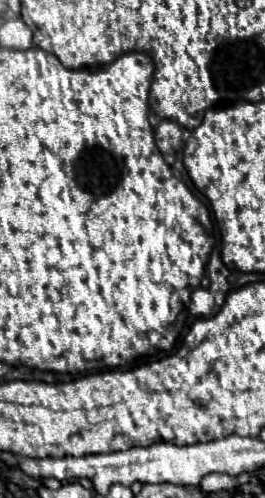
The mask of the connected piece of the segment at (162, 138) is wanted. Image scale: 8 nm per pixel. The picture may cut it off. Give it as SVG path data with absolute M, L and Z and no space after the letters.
M162 120L154 130L154 138L162 154L176 154L182 148L182 128L172 120Z

